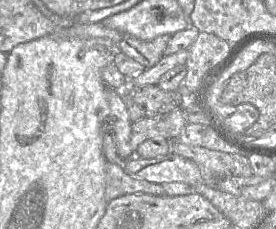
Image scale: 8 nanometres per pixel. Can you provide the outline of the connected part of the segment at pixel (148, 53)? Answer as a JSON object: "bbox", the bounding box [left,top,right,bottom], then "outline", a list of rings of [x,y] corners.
{"bbox":[119,35,171,69],"outline":[[[160,35],[149,41],[125,36],[119,44],[120,51],[140,63],[145,69],[157,64],[164,56],[171,35]]]}

